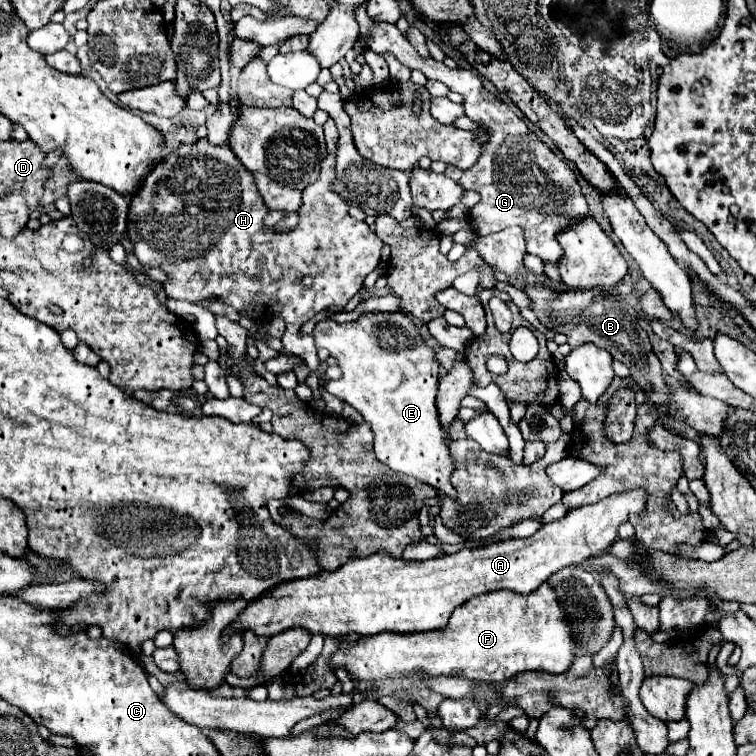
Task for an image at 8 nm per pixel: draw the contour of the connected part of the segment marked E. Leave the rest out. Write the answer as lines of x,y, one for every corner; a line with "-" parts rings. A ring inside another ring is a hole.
398,311
364,313
352,323
322,319
316,323
312,337
316,347
328,349
342,369
342,377
328,381
326,391
362,413
374,431
378,461
396,473
412,475
454,497
456,491
450,487
454,461
436,409
440,363
436,361
434,347
422,339
412,317

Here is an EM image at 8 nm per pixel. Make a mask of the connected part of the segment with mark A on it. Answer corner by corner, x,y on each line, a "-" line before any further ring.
632,489
622,491
616,495
610,495
594,505
584,505
578,509
568,511
560,521
542,525
540,531
526,539
508,539
494,545
488,545
484,549
464,549
454,555
442,555
428,561
404,561
394,559
390,555
374,553
364,559
350,559
342,567
330,573
318,573
304,579
294,579
280,583
272,589
272,593
262,595
262,599
252,601
244,613
238,617
238,621
224,631
224,641
232,631
246,631
252,629
260,637
274,637
290,627
304,627
312,635
376,635
382,631
394,631
394,633
416,633
416,631
430,631
430,629
442,629
448,625
448,619
456,607
470,601
472,597
478,597
482,593
492,593
500,589
514,591
518,595
530,595
542,581
546,581
550,575
560,571
568,565
578,565
586,561
588,557
600,555
616,541
616,529
620,523
628,521
630,513
644,511
646,505
646,491
644,489

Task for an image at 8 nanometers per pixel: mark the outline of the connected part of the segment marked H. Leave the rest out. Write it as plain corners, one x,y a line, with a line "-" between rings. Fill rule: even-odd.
332,119
326,121
324,125
324,135
326,135
326,159
322,161
322,169
320,169
320,175
318,175
318,181
312,183
310,187
304,189
304,197
302,197
302,205
298,209
298,225
290,231
276,231
274,227
266,227
264,225
264,215
270,211
260,195
260,191
256,189
256,183
254,183
254,177
250,171
246,171
246,167
238,161
238,157
228,149
228,147
216,147
216,145
210,145
208,139
198,139
196,143
192,145
180,145
178,147
178,153
170,153
166,155
144,179
142,187
138,193
132,195
132,201
130,201
130,215
128,215
128,221
126,221
126,237
130,239
130,243
134,245
134,253
138,257
138,261
144,265
144,267
158,267
166,273
168,281
164,283
164,291
170,299
184,299
188,303
202,303
202,301
222,301
230,307
234,307
242,317
248,317
248,319
262,319
262,317
268,317
268,315
276,315
280,319
284,319
286,323
286,331
288,333
298,333
300,327
310,321
316,313
328,309
328,307
338,307
338,309
344,309
344,305
364,287
364,277
376,269
380,265
380,249
382,249
382,241
378,239
376,233
370,231
370,227
364,223
364,221
356,221
348,215
348,203
332,191
332,181
334,181
334,151
338,147
338,129
334,125

